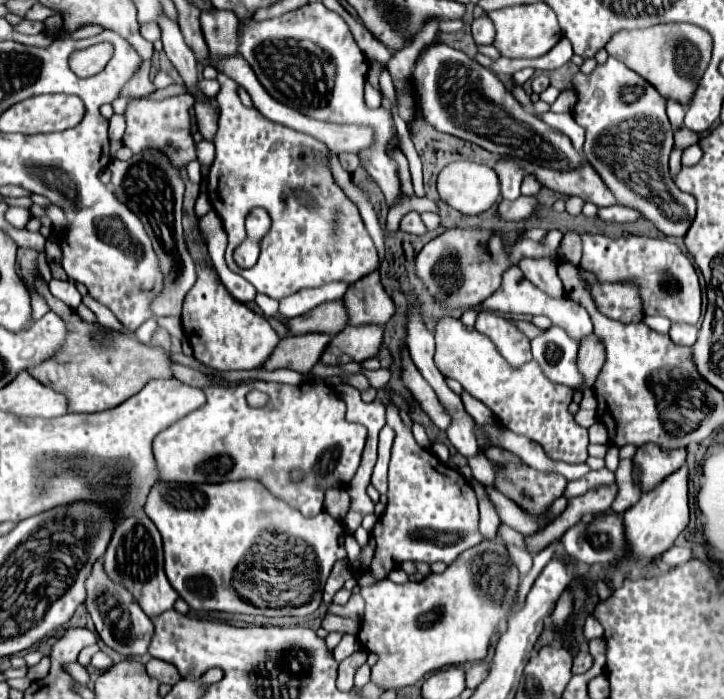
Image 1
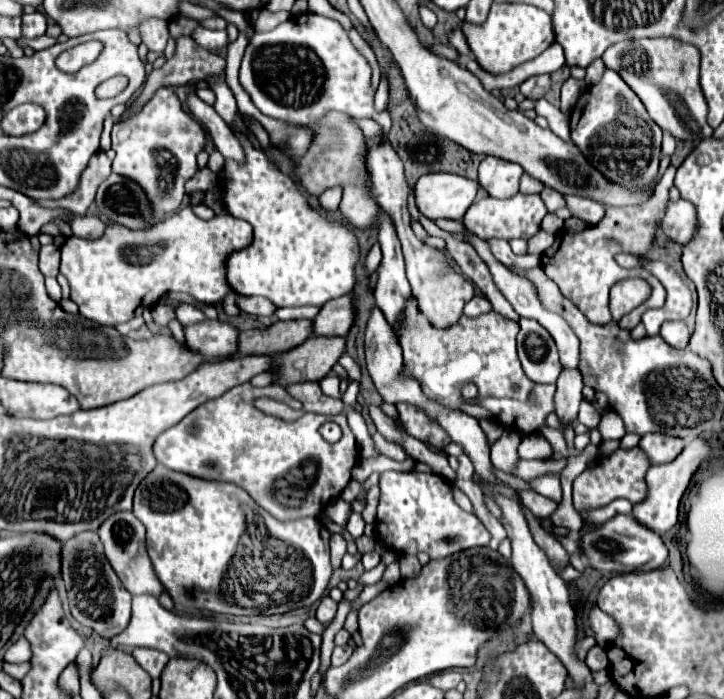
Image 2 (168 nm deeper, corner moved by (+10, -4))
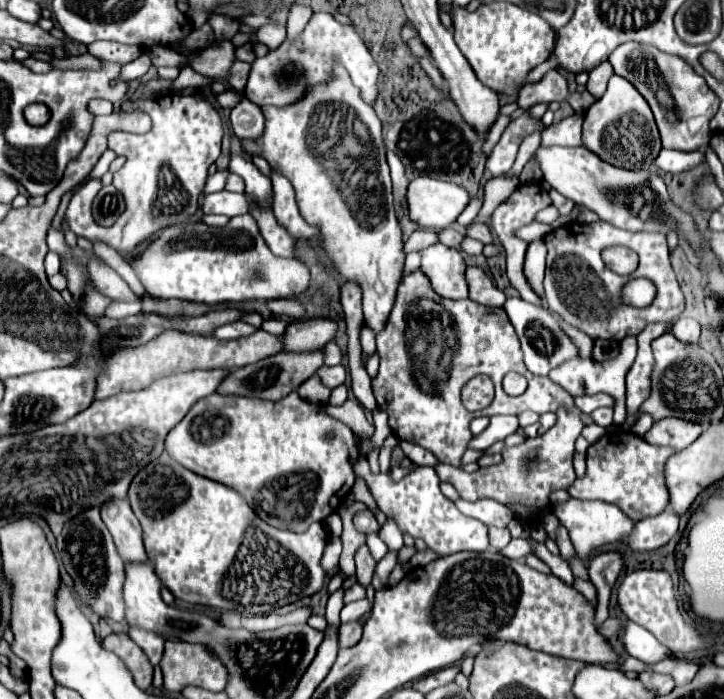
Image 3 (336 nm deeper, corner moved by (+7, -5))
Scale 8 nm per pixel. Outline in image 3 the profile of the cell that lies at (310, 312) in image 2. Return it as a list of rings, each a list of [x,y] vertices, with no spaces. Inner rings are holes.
[[[267,319],[263,323],[263,329],[269,331],[271,335],[281,335],[285,331],[285,327],[287,327],[287,321],[285,319]]]

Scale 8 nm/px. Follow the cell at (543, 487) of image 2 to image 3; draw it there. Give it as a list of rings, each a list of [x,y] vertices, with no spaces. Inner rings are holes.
[[[569,499],[565,503],[557,503],[553,505],[553,513],[557,515],[557,519],[569,529],[569,537],[571,543],[575,547],[575,555],[579,561],[589,559],[591,551],[599,549],[601,545],[609,545],[615,541],[621,541],[625,535],[631,533],[633,529],[633,521],[627,519],[627,515],[623,515],[623,511],[619,511],[619,507],[615,505],[607,505],[603,501],[579,501],[579,499]]]

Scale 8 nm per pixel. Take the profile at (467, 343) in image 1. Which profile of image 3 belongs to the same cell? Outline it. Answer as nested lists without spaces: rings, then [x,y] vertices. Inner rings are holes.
[[[443,243],[423,249],[421,269],[431,279],[431,287],[441,297],[451,299],[467,297],[465,261],[457,249],[451,249]]]

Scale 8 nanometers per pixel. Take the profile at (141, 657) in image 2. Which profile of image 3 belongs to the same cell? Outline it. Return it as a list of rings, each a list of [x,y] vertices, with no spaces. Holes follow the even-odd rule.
[[[129,627],[129,637],[147,653],[149,661],[153,665],[157,665],[161,661],[161,655],[163,655],[163,637],[159,637],[157,633],[153,631],[147,631],[147,629],[141,629],[141,627]]]

